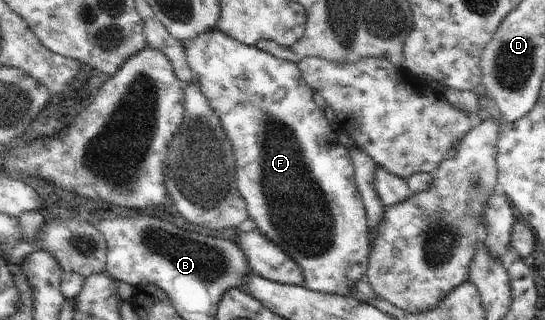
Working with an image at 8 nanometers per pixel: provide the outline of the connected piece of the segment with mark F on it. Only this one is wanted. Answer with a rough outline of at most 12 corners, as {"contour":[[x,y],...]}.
{"contour":[[181,44],[256,228],[350,296],[372,243],[349,150],[296,63]]}

